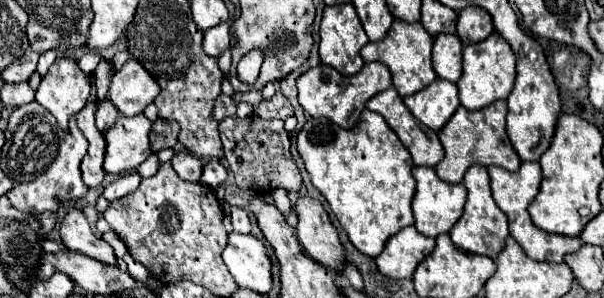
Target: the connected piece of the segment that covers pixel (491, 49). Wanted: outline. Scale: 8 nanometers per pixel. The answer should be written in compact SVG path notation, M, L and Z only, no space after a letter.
M491 33L485 41L467 45L463 49L463 75L457 81L459 87L459 101L465 109L477 111L483 109L499 99L507 99L515 81L515 55L509 43L499 35Z

